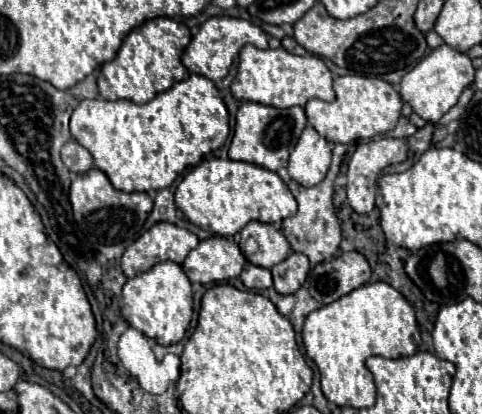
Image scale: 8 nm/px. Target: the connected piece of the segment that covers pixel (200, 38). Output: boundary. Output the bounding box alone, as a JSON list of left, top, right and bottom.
[184,16,268,89]

